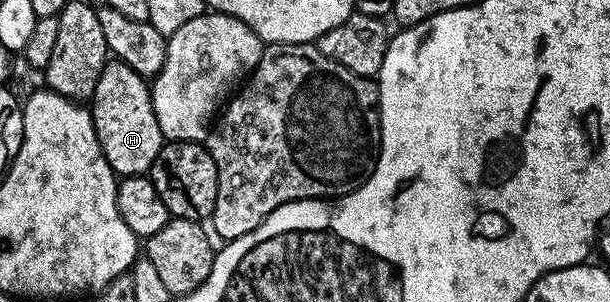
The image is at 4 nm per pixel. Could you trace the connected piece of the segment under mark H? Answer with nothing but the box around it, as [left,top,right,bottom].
[89,60,165,176]

